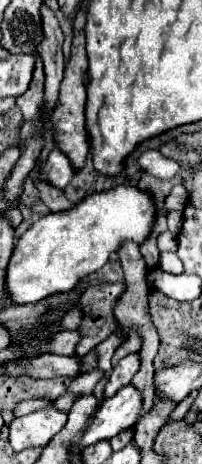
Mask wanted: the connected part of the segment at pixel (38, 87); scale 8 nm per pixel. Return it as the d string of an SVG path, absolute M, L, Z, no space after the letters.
M40 56L36 58L36 68L34 68L34 78L30 82L30 88L16 98L18 108L24 114L24 120L34 120L40 112L42 106L42 94L44 94L44 64L40 64Z

